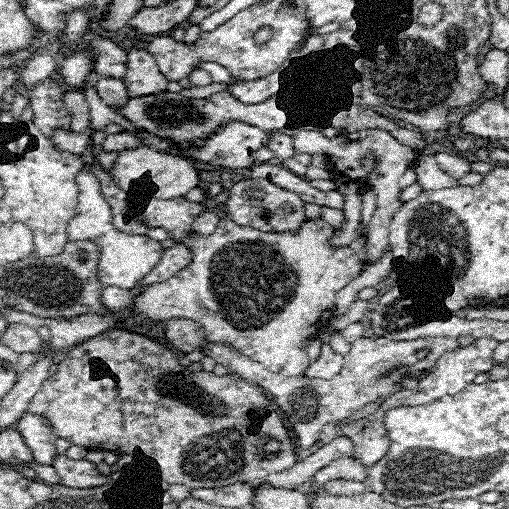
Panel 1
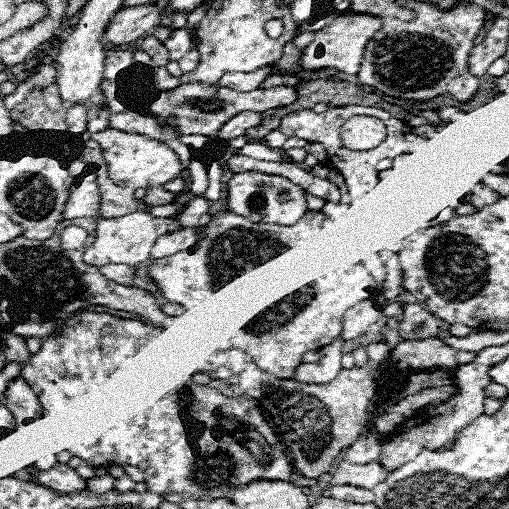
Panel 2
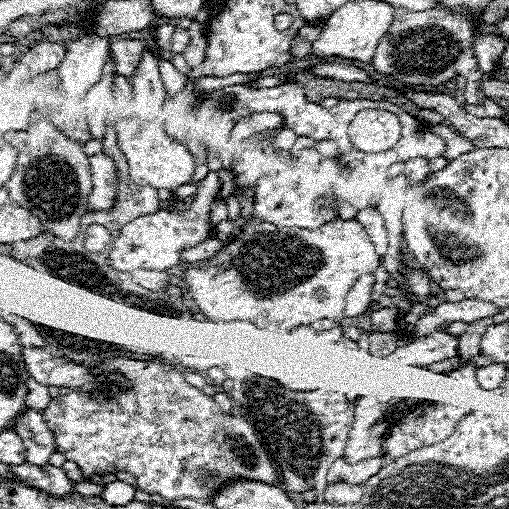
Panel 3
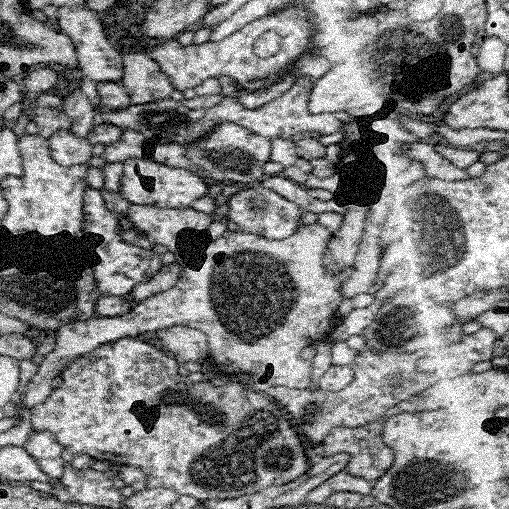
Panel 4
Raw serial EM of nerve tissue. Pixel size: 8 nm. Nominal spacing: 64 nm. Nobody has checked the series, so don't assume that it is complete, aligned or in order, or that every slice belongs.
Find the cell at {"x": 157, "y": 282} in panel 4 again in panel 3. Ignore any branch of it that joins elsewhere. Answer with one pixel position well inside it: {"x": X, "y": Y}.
{"x": 212, "y": 246}

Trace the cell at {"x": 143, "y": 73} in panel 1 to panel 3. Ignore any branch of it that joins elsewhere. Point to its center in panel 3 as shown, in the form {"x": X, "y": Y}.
{"x": 148, "y": 92}

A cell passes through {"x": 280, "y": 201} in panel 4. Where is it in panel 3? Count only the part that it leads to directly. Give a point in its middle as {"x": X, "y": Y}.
{"x": 288, "y": 203}

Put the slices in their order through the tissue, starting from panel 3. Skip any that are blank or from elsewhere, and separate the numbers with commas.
3, 2, 1, 4

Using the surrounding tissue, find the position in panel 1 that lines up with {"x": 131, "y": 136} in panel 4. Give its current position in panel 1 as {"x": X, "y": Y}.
{"x": 128, "y": 126}

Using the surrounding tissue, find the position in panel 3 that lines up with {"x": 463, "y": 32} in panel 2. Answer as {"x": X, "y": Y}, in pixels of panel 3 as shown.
{"x": 471, "y": 19}

